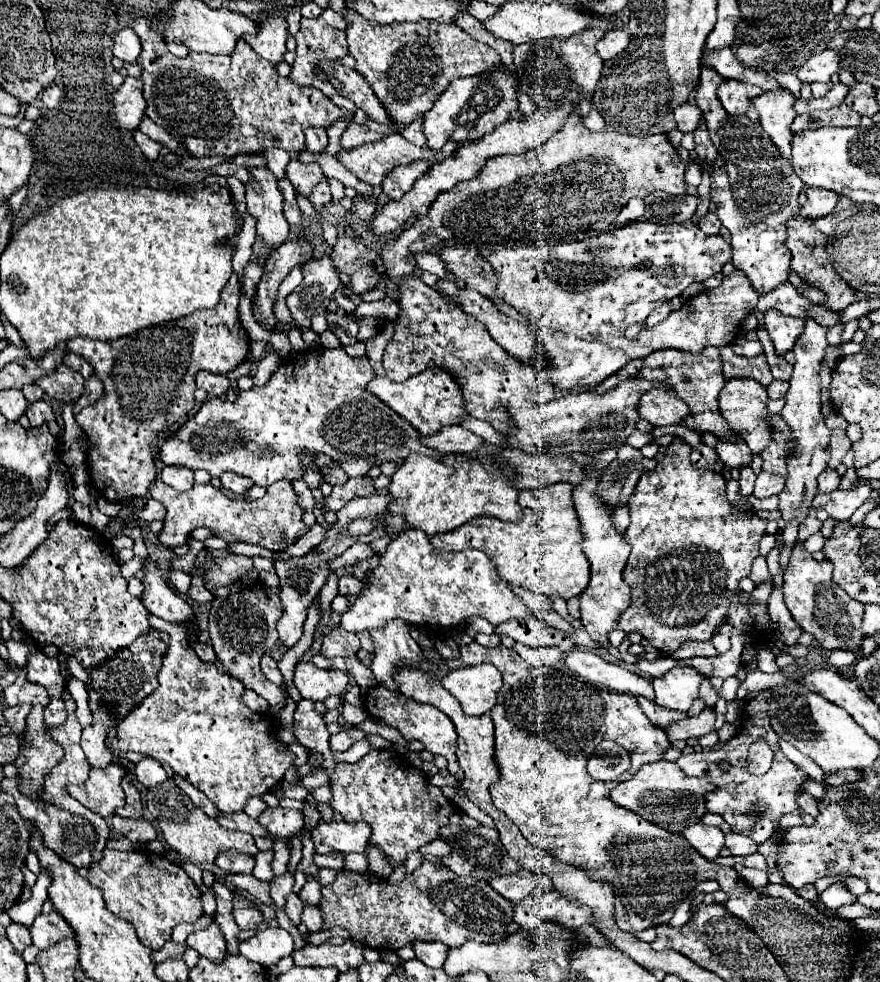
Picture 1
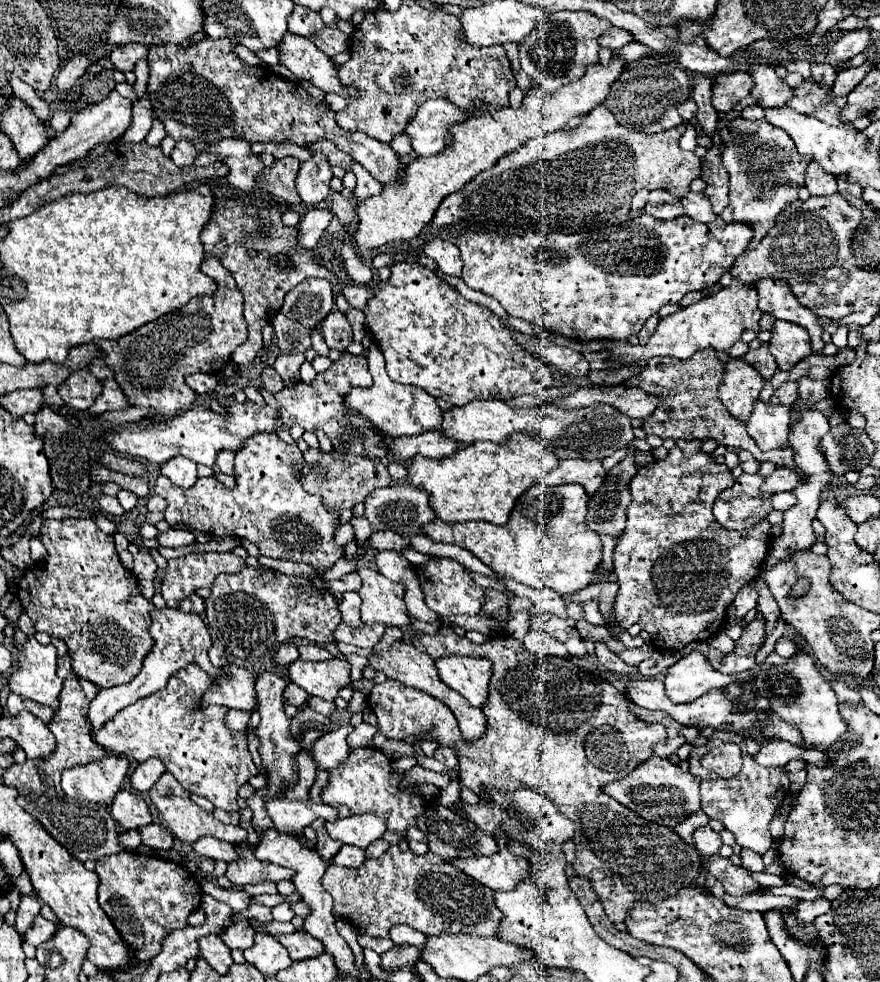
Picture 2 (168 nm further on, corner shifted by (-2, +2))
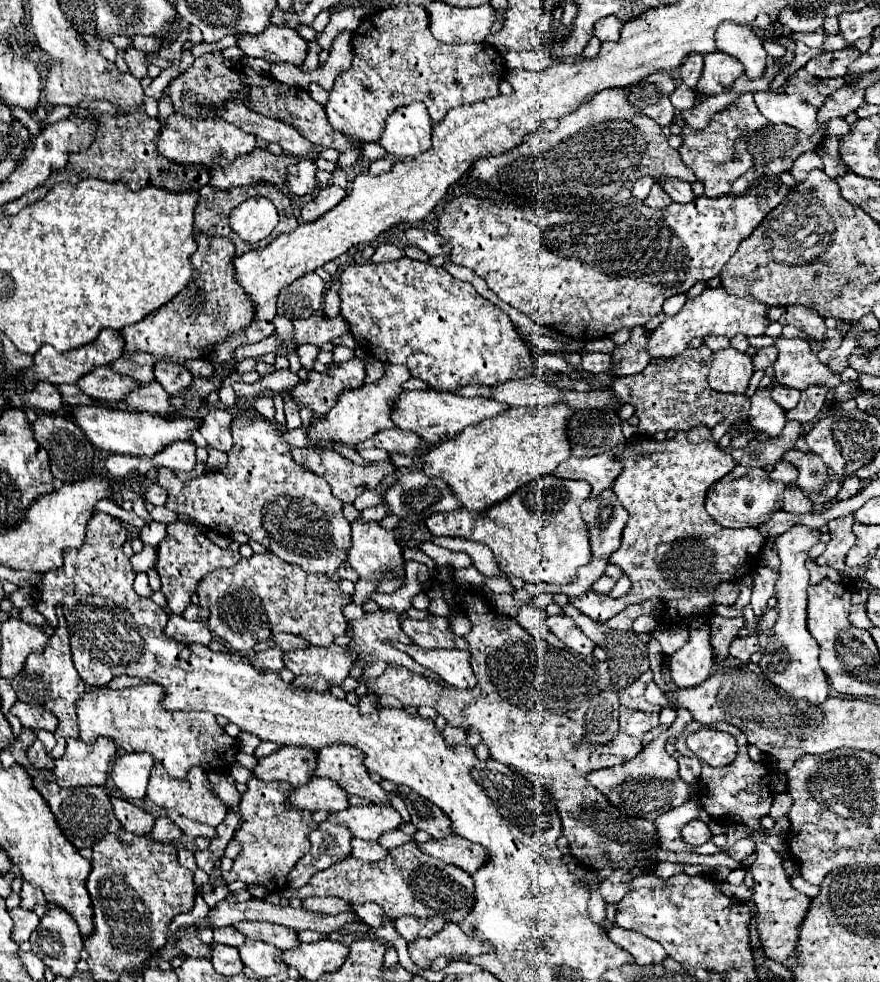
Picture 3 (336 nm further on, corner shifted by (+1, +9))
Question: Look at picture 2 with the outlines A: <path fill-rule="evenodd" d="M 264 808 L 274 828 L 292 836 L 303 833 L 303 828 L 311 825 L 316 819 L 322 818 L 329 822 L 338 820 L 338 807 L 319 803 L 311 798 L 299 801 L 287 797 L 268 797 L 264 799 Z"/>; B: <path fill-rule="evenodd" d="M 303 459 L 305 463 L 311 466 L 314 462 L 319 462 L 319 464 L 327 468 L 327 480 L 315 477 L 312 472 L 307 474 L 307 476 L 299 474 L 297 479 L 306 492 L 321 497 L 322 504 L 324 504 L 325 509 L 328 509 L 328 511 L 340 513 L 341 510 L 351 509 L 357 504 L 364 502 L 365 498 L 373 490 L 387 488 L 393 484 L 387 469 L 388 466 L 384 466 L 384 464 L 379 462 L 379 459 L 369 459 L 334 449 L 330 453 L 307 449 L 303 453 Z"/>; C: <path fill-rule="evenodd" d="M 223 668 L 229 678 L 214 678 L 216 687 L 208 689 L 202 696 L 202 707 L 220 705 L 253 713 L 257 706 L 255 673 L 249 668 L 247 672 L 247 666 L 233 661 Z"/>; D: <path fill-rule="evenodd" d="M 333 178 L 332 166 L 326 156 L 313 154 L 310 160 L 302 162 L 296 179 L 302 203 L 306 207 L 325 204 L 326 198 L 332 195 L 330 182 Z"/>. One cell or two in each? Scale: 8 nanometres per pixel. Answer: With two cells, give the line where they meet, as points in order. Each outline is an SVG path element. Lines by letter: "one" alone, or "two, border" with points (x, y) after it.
A: one
B: one
C: one
D: one

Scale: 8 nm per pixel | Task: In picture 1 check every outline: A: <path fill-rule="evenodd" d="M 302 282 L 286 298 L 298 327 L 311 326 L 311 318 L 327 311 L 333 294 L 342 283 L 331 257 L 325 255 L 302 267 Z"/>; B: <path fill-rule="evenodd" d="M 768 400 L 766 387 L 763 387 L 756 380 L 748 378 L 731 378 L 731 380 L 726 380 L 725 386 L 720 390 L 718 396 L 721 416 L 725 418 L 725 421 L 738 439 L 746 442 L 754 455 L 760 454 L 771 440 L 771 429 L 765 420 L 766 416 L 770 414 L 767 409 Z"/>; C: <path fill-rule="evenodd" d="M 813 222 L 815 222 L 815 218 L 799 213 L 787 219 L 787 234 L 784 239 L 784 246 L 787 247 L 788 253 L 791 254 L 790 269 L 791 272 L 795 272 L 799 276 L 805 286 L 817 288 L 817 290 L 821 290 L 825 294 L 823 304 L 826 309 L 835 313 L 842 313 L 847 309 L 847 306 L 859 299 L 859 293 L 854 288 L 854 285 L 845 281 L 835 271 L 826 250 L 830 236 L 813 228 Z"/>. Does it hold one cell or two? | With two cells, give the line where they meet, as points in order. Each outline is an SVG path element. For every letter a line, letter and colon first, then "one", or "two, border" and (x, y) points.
A: one
B: one
C: one

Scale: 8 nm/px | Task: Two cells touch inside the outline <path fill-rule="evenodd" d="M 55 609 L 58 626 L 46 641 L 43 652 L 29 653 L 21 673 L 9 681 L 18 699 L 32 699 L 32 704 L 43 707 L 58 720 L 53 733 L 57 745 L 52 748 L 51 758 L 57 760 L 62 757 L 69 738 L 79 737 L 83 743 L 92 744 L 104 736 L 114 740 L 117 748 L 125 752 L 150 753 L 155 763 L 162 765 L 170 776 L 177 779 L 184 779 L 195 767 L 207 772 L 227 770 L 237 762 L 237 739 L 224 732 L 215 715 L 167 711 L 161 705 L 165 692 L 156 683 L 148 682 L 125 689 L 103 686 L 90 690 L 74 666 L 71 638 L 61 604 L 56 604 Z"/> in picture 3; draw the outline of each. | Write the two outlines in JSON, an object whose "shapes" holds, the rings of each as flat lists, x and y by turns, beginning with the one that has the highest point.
{"shapes":[[[56,604,55,609,58,626,53,629,54,633,46,641,43,652,29,653,21,673,18,673,17,677,9,682,18,695,18,699,22,699,22,701,26,701,26,697,32,699,32,704,43,707,45,711,49,711,58,720,56,731,53,733,57,745,52,748,51,752,51,758,57,760,67,750,68,739,78,737,79,724,76,704,88,687,74,666,72,652,70,652,71,638,68,634,67,622,61,604]],[[152,682,125,689,103,686,92,691,88,687,76,704,78,737,87,744,94,743,101,736,110,737,117,748,125,752,150,753,155,763,162,765,170,776,177,779,184,779,195,767,207,772,227,770,237,762,237,739,224,732,215,715,167,711,161,705,164,694,163,688]]]}

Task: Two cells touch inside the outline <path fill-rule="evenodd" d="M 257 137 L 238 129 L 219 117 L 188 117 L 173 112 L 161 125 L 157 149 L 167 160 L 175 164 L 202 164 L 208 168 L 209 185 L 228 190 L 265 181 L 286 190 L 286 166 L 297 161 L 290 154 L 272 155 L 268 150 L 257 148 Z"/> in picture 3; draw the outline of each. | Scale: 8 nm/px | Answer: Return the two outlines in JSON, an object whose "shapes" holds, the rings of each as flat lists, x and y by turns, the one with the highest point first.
{"shapes":[[[173,112,161,125,157,149,175,164,202,164,205,168,218,168,218,157,233,160,237,155,251,153,257,147,257,137,238,129,219,117,188,117]],[[260,148,237,155,233,160,218,157,218,168,208,168,209,185,228,190,265,181,286,190,286,166,295,161,297,158,293,155,272,155,270,151]]]}

